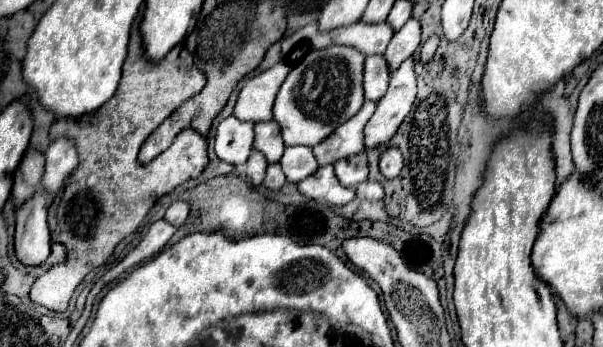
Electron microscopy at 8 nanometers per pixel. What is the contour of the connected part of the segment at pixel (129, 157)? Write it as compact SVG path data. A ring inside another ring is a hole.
M137 16L135 28L131 28L131 44L129 44L127 60L123 64L123 80L119 82L119 92L115 92L115 96L107 104L103 104L103 108L99 108L99 112L95 112L91 116L83 116L81 120L53 122L53 126L49 130L51 142L61 136L75 140L75 148L79 150L79 158L81 158L77 170L71 174L71 178L65 184L65 198L59 198L57 206L53 202L53 206L49 208L49 218L47 218L49 230L51 230L51 240L61 242L67 248L67 260L53 266L43 276L39 276L31 288L31 302L45 306L47 310L53 310L53 312L63 312L67 308L69 298L73 296L77 284L85 278L85 274L89 274L93 268L97 268L109 260L115 246L125 236L133 234L139 228L139 224L143 222L147 212L153 208L153 204L163 194L171 192L175 186L183 184L189 178L197 178L203 172L203 168L209 164L207 142L203 136L197 136L193 130L181 132L181 136L177 136L173 140L173 144L163 154L159 154L155 160L151 160L149 164L145 164L145 166L137 164L137 152L139 152L143 140L171 112L175 112L175 108L179 108L179 104L183 104L191 96L199 94L201 88L205 86L203 72L193 64L193 58L183 44L175 46L161 62L147 64L141 54L139 22L141 22L141 16Z

